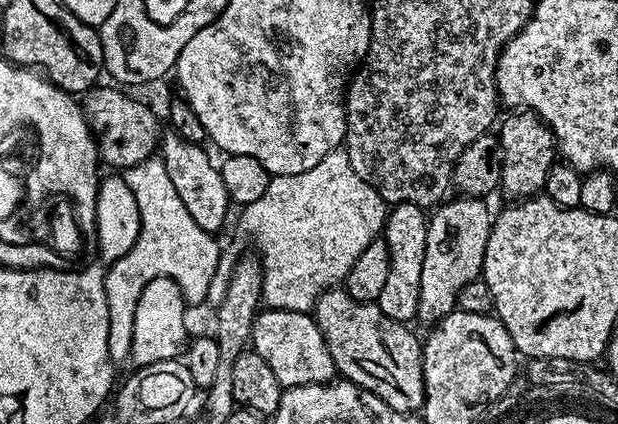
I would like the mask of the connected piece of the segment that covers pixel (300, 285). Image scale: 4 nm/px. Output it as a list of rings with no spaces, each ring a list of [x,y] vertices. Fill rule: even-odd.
[[[343,147],[329,151],[329,155],[325,155],[325,159],[321,159],[321,163],[317,163],[317,167],[309,167],[309,171],[301,171],[297,175],[285,175],[284,177],[272,176],[269,187],[265,187],[265,195],[261,195],[261,199],[257,199],[253,203],[242,206],[240,213],[243,214],[239,217],[239,225],[243,228],[244,235],[255,244],[256,250],[254,249],[254,252],[257,254],[261,264],[263,264],[262,304],[268,309],[311,313],[322,293],[327,289],[336,288],[340,283],[346,282],[349,267],[353,267],[353,263],[357,263],[358,257],[361,256],[361,251],[365,251],[365,247],[369,247],[369,243],[376,241],[382,234],[383,225],[387,222],[388,212],[388,202],[383,201],[381,195],[377,195],[377,191],[373,191],[373,187],[369,187],[369,183],[365,183],[365,179],[361,179],[361,175],[357,175],[357,171],[353,171],[353,163],[349,163],[349,155],[346,148]]]

